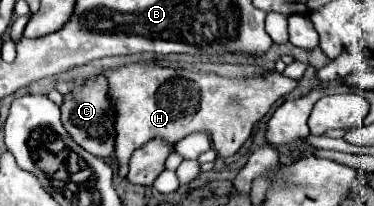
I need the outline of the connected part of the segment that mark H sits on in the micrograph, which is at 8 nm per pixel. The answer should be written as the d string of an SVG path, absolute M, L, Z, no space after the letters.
M128 63L102 69L108 81L108 101L116 113L114 157L120 165L120 177L128 171L130 155L150 139L162 139L176 145L192 133L208 133L216 153L222 159L232 157L252 135L254 125L270 111L270 107L298 87L280 73L260 77L220 77L198 69L164 67L156 63Z

